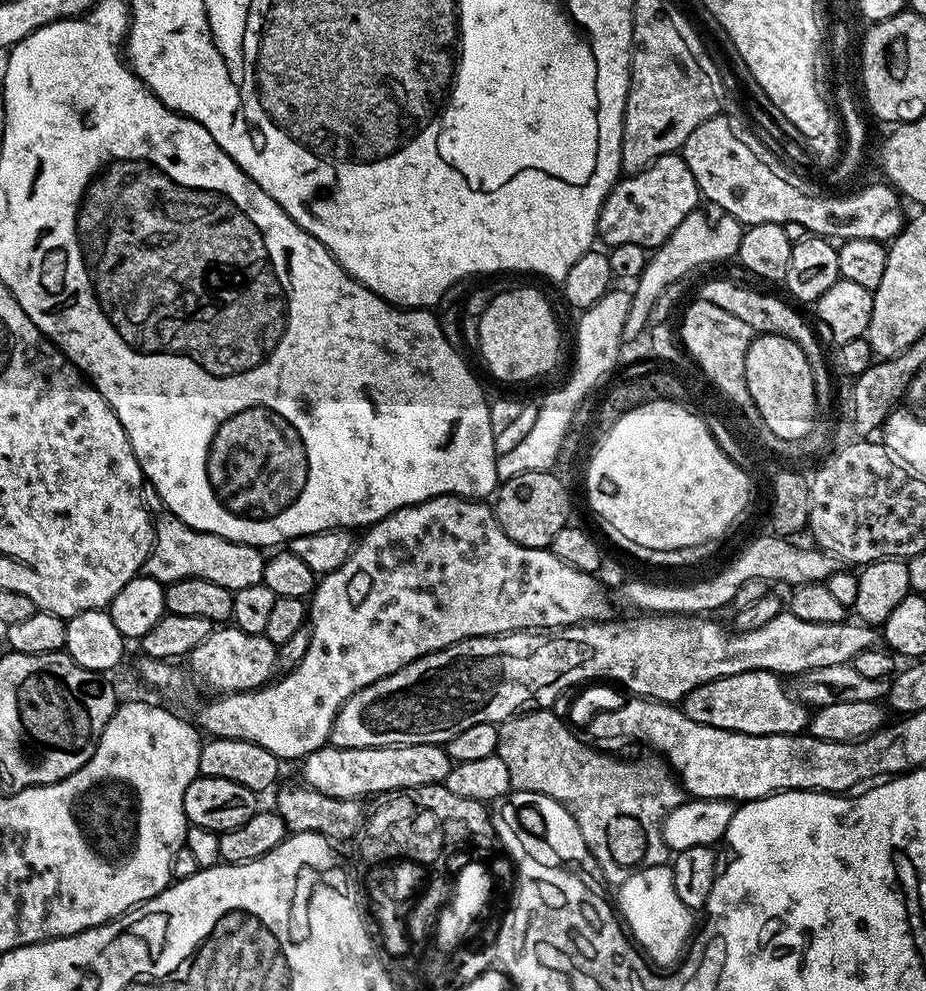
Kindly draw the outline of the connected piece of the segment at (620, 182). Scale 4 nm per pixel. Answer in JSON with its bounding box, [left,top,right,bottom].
[596,155,701,250]

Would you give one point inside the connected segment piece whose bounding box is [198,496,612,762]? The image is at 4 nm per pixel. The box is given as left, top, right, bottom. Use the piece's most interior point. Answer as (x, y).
(425, 577)

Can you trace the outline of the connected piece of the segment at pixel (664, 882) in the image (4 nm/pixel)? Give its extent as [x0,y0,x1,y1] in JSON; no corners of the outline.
[618,864,694,966]

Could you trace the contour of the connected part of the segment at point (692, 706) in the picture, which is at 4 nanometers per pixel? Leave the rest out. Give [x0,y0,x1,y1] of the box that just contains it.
[682,672,798,736]

